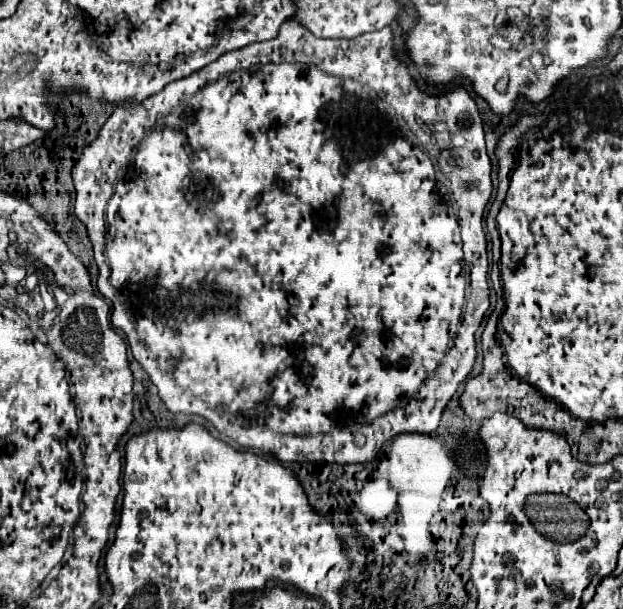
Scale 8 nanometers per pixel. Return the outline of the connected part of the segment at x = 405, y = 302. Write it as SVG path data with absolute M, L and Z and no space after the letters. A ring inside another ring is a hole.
M297 20L293 22L287 22L283 24L279 36L276 36L271 42L257 42L257 44L249 44L237 52L227 52L225 56L221 56L219 60L215 60L213 64L201 68L201 72L195 72L193 76L187 76L185 80L177 80L173 84L169 84L169 88L163 88L157 96L151 96L149 100L145 100L141 106L137 108L115 108L113 114L109 116L109 120L103 124L103 128L99 130L99 136L83 148L83 152L79 154L79 160L77 164L73 166L73 184L75 184L75 192L77 192L77 200L75 200L75 214L81 222L85 222L87 226L87 232L89 232L89 240L93 242L93 248L95 248L95 262L99 266L99 280L97 280L97 288L101 292L101 296L105 296L107 300L113 302L113 312L111 312L111 320L113 320L113 326L117 330L123 330L127 342L129 342L129 348L133 352L133 358L143 366L143 370L149 374L151 382L159 390L159 396L161 400L165 402L165 406L169 408L169 412L173 414L197 414L197 416L203 416L205 420L209 420L217 432L233 438L237 444L245 446L245 448L257 448L261 450L263 454L273 454L277 460L281 462L337 462L337 464L351 464L351 462L371 462L375 460L377 452L381 450L381 446L391 440L393 436L397 434L403 434L403 432L433 432L437 426L439 426L439 420L441 420L441 414L445 410L445 406L449 404L449 400L453 398L453 394L457 392L459 384L463 384L471 370L473 370L473 364L477 360L477 352L475 352L475 332L477 328L481 326L481 320L489 308L489 286L487 286L487 238L485 238L485 232L483 232L483 214L485 214L485 208L487 208L487 202L491 198L491 192L493 192L493 186L491 186L491 160L485 152L485 138L483 138L483 124L481 124L481 118L479 118L479 112L477 112L477 106L475 106L475 100L469 96L469 92L463 88L463 86L453 86L447 94L441 94L441 96L431 96L431 94L425 94L423 90L419 90L419 86L411 80L409 76L409 68L405 64L401 64L399 60L393 58L393 34L391 34L391 28L383 28L383 30L375 30L375 32L367 32L367 34L361 34L353 40L325 40L325 38L315 38L305 26L301 26ZM437 124L445 124L447 132L457 136L457 138L451 138L451 150L457 154L457 158L453 162L445 162L445 166L439 170L433 156L439 156L439 150L435 148L435 126ZM411 130L421 136L421 140L425 140L425 144L429 142L429 152L433 152L433 156L429 156L429 152L425 152L425 146L421 146L417 142L417 136L411 132ZM415 236L415 242L417 242L417 236L423 238L423 242L419 240L419 244L409 244L407 238L413 240ZM149 280L155 282L155 286L151 286L155 292L153 296L149 296ZM161 310L169 310L164 316L159 314Z

